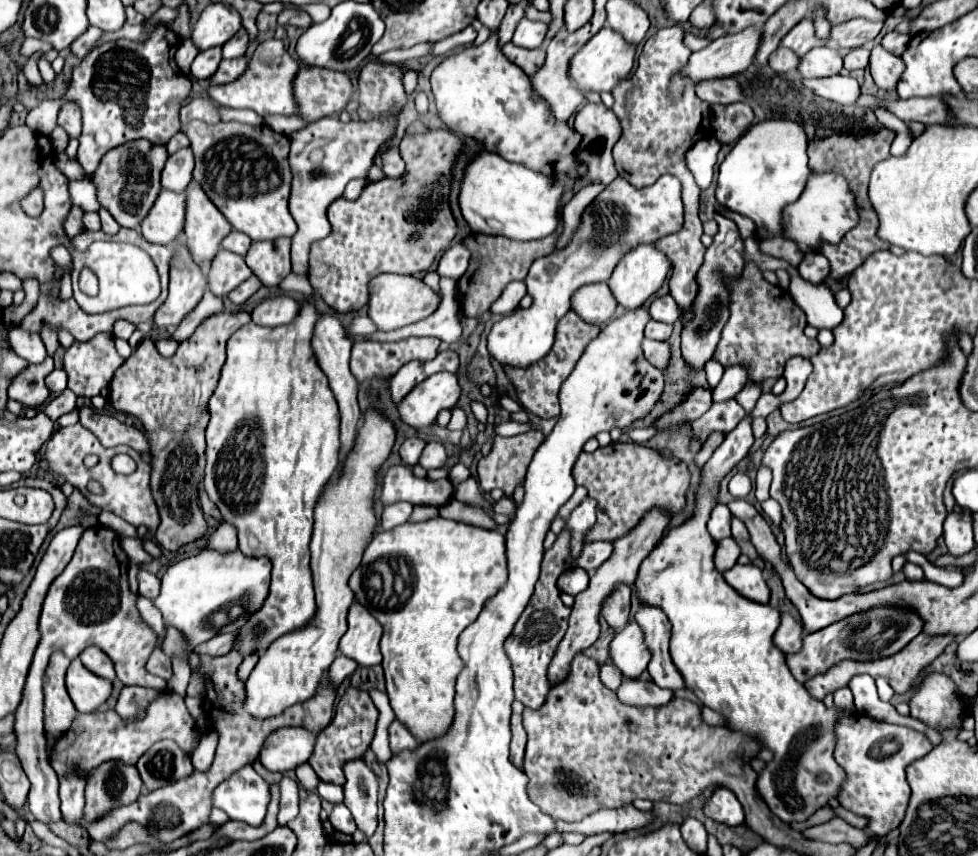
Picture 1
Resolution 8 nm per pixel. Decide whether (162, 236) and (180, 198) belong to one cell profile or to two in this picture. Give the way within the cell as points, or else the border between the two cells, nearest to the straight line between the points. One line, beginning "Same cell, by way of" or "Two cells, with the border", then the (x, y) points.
Same cell, by way of (168, 218)

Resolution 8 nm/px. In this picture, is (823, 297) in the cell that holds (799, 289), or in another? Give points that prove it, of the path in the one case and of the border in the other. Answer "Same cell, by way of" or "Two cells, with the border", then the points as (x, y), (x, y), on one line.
Same cell, by way of (811, 296)

